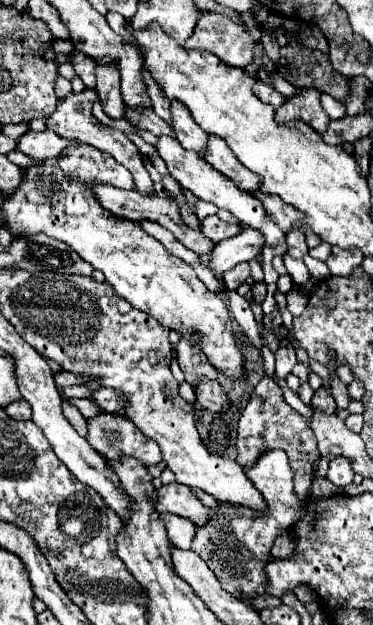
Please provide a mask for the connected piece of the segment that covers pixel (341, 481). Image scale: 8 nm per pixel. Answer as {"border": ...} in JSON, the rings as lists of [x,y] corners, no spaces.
{"border":[[[339,457],[339,459],[333,459],[331,465],[329,465],[329,473],[327,473],[327,479],[333,481],[337,487],[345,487],[349,483],[353,483],[353,471],[351,471],[351,465],[347,463],[347,459]]]}

